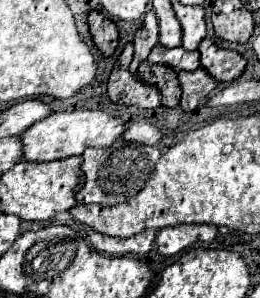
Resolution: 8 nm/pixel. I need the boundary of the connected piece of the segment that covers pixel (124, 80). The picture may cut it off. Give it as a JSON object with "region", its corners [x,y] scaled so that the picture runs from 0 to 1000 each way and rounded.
{"region":[[[492,144],[446,205],[423,265],[415,265],[415,326],[462,352],[523,352],[546,366],[608,366],[615,312],[585,299],[585,285],[554,285],[523,252],[492,238],[508,205],[508,144]]]}

